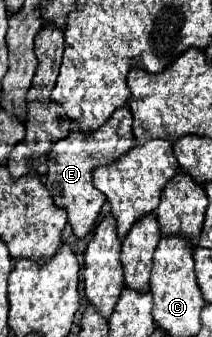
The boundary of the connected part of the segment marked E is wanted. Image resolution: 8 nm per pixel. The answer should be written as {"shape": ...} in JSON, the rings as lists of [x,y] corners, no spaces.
{"shape":[[[119,108],[107,124],[99,130],[85,134],[85,132],[71,132],[69,138],[53,144],[49,154],[49,172],[47,172],[47,190],[55,202],[55,206],[65,208],[69,214],[69,224],[77,238],[85,238],[97,224],[101,208],[105,204],[105,196],[93,186],[93,168],[97,164],[109,164],[121,158],[129,148],[135,146],[133,130],[131,130],[131,112],[129,108]]]}

